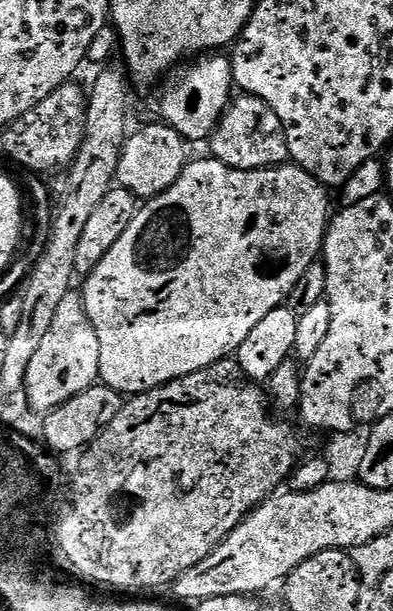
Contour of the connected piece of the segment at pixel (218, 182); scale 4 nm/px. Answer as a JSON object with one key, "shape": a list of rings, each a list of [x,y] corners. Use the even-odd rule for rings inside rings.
{"shape":[[[213,156],[205,157],[199,162],[187,161],[172,188],[154,198],[145,199],[139,205],[132,224],[124,228],[120,240],[112,244],[112,249],[104,255],[104,260],[100,260],[100,264],[96,264],[93,272],[85,275],[86,287],[81,287],[80,290],[82,303],[88,312],[90,323],[96,328],[100,340],[100,356],[108,367],[108,374],[110,370],[108,384],[124,396],[146,394],[149,390],[167,386],[177,378],[183,378],[192,372],[200,372],[220,360],[237,355],[240,344],[248,340],[252,328],[256,328],[256,324],[260,324],[260,320],[264,320],[268,312],[272,312],[289,299],[292,288],[296,288],[300,276],[304,276],[304,271],[308,269],[308,264],[319,261],[323,253],[326,231],[332,217],[330,198],[326,195],[329,193],[327,187],[317,182],[305,168],[287,164],[263,170],[237,170],[219,162]]]}

